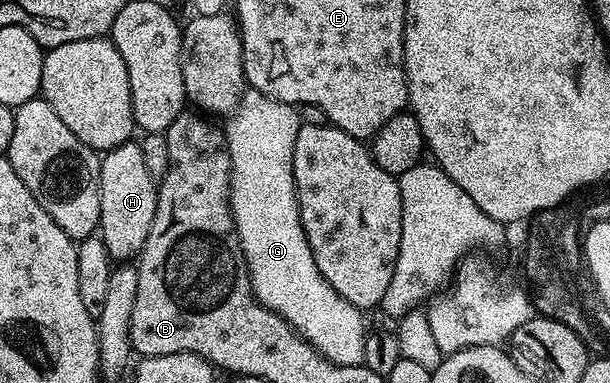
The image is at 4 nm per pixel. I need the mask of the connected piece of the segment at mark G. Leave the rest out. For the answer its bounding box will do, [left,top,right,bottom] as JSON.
[223,88,366,365]

